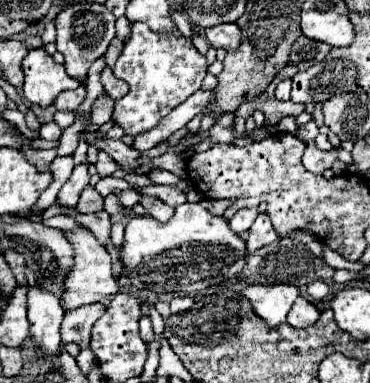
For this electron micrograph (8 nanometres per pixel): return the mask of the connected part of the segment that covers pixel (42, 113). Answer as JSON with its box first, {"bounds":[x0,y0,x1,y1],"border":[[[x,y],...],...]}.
{"bounds":[30,105,56,123],"border":[[[30,105],[30,109],[36,113],[38,121],[40,123],[48,123],[54,119],[54,113],[56,113],[56,107],[50,105],[50,107],[38,107],[38,105]]]}

